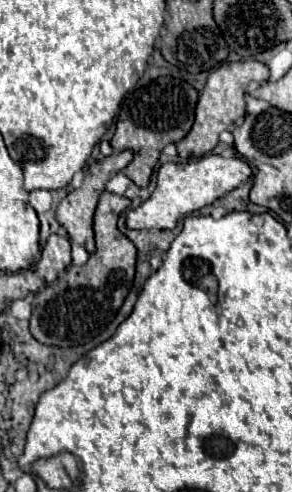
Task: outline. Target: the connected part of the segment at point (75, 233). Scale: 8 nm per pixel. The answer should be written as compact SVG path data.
M123 150L123 152L115 152L115 154L107 156L107 158L103 158L103 160L99 160L99 162L89 164L89 168L85 170L83 186L81 186L79 190L69 192L69 194L61 200L61 204L59 204L59 208L57 208L57 222L59 222L61 226L65 226L65 230L69 232L71 242L81 244L89 254L93 254L93 252L95 252L95 238L93 238L93 214L95 214L95 208L97 208L99 196L101 196L101 192L105 190L107 180L109 180L113 174L121 172L121 170L123 170L131 160L133 160L133 152L131 152L131 150Z

